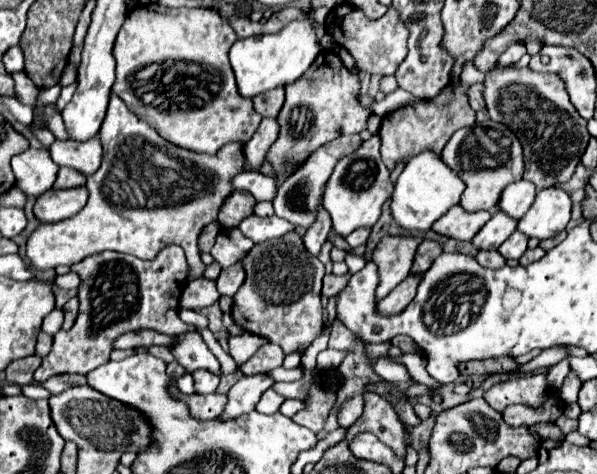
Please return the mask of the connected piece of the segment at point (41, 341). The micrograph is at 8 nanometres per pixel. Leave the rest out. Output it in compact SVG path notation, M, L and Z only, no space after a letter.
M40 332L38 334L38 344L36 344L36 356L46 356L50 352L50 346L52 346L52 336Z

